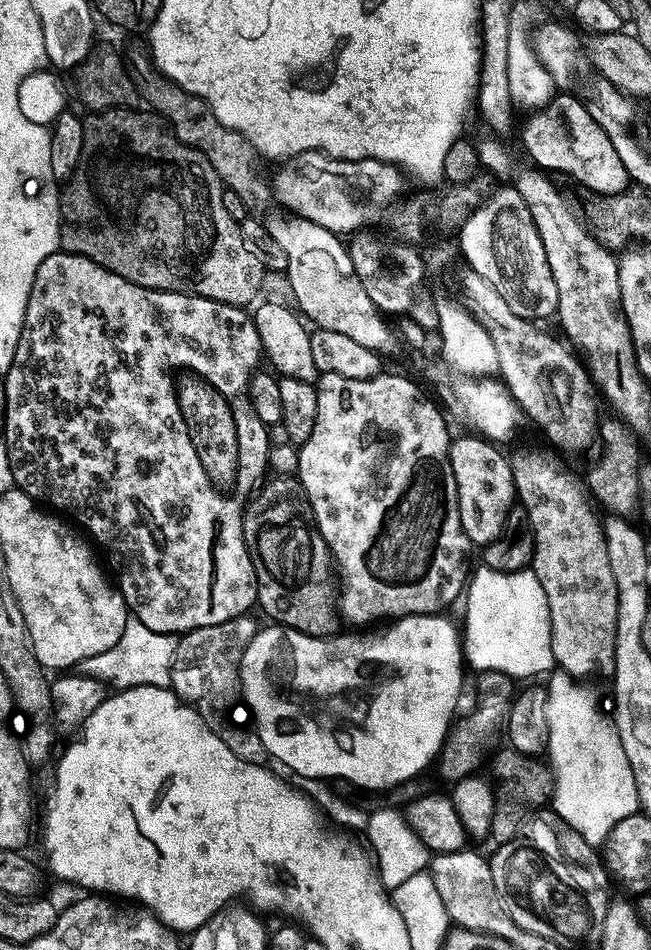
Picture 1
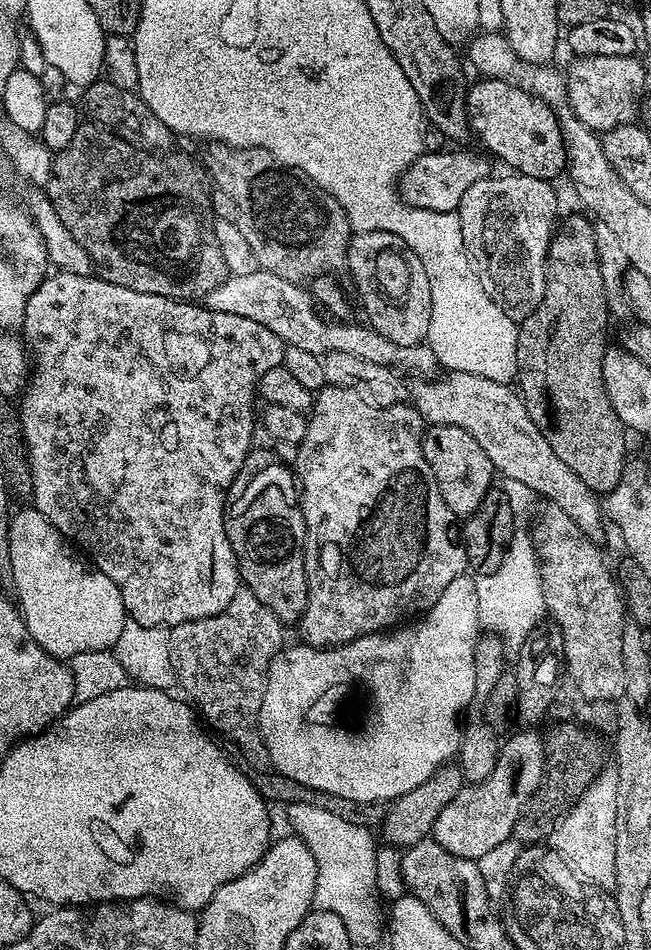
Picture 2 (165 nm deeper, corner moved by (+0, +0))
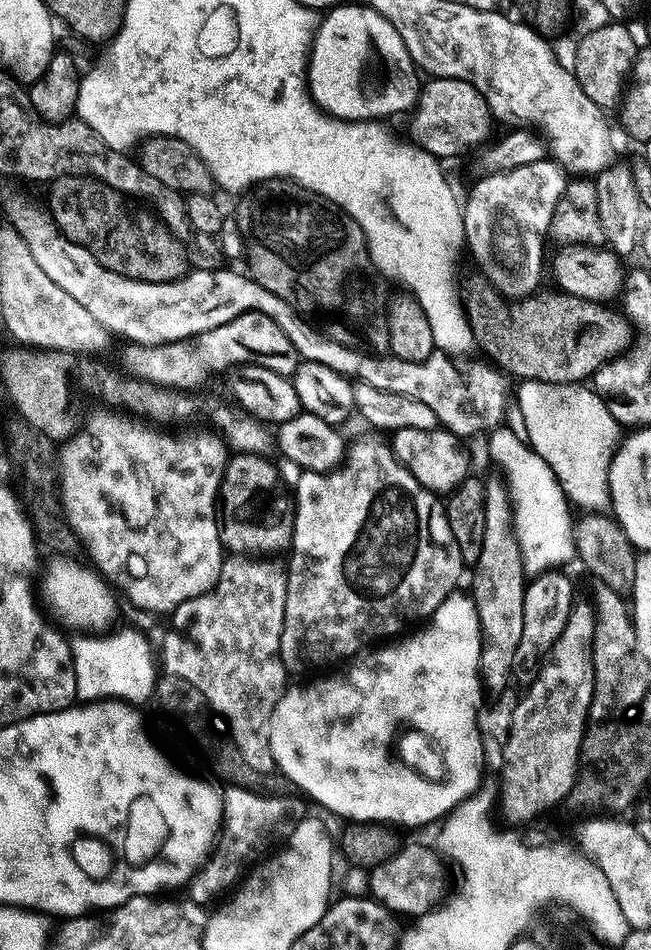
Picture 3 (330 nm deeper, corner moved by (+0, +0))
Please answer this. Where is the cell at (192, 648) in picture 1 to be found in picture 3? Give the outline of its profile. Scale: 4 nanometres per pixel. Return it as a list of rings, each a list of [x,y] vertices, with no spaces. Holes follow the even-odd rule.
[[[235,554],[229,555],[220,568],[218,582],[215,586],[198,598],[190,598],[186,602],[182,602],[176,607],[176,611],[171,613],[170,620],[172,620],[172,625],[169,626],[168,633],[164,636],[164,664],[162,660],[162,668],[167,675],[186,678],[186,682],[190,682],[190,686],[198,686],[198,690],[202,690],[209,709],[221,721],[223,721],[222,719],[225,720],[223,723],[226,725],[227,735],[231,736],[234,746],[238,746],[238,751],[242,753],[242,758],[246,758],[250,770],[258,770],[258,774],[270,774],[277,771],[274,754],[270,754],[270,714],[274,714],[274,706],[278,706],[278,702],[282,698],[285,687],[290,680],[290,673],[285,668],[280,657],[280,639],[282,638],[282,626],[284,625],[284,615],[286,614],[288,577],[283,567],[278,568],[272,563],[274,562],[247,558]]]

